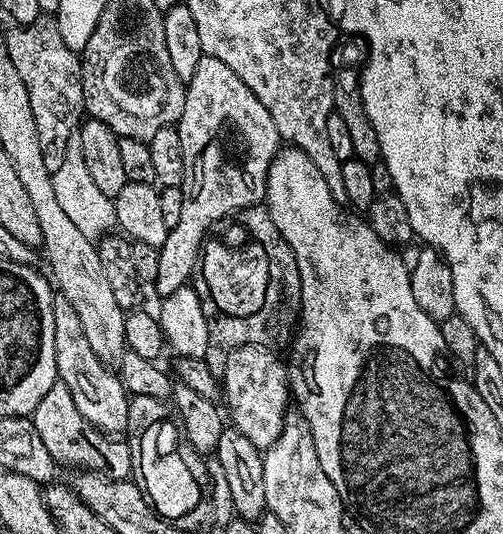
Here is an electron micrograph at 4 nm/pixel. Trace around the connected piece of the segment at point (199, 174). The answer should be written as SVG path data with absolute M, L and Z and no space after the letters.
M203 54L192 80L186 83L184 112L176 125L180 132L180 145L184 147L184 180L181 184L184 208L180 212L180 224L171 226L164 244L158 247L160 265L152 286L153 289L158 289L159 299L172 296L172 292L188 285L191 281L190 273L193 270L195 273L199 265L202 247L211 233L209 230L221 218L234 213L237 215L249 206L259 205L265 199L268 168L280 149L278 129L272 116L268 116L268 108L256 100L252 88L248 88L240 76L236 76L228 64L216 60L216 56Z

